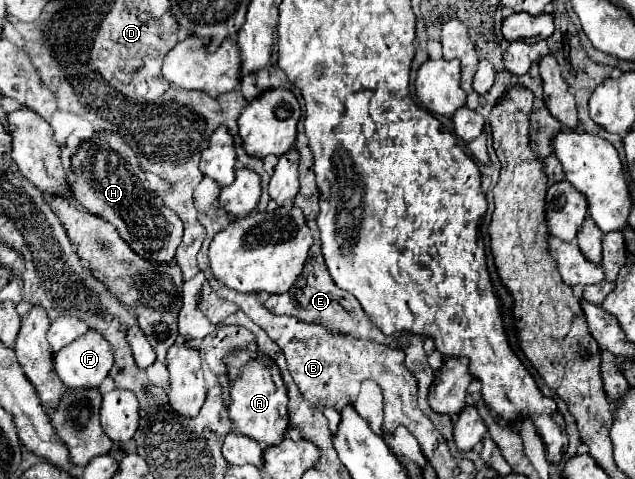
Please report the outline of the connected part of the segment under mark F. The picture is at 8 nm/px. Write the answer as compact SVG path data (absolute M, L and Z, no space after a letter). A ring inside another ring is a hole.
M86 331L70 347L54 353L54 369L68 387L98 387L114 363L110 343L98 331Z

